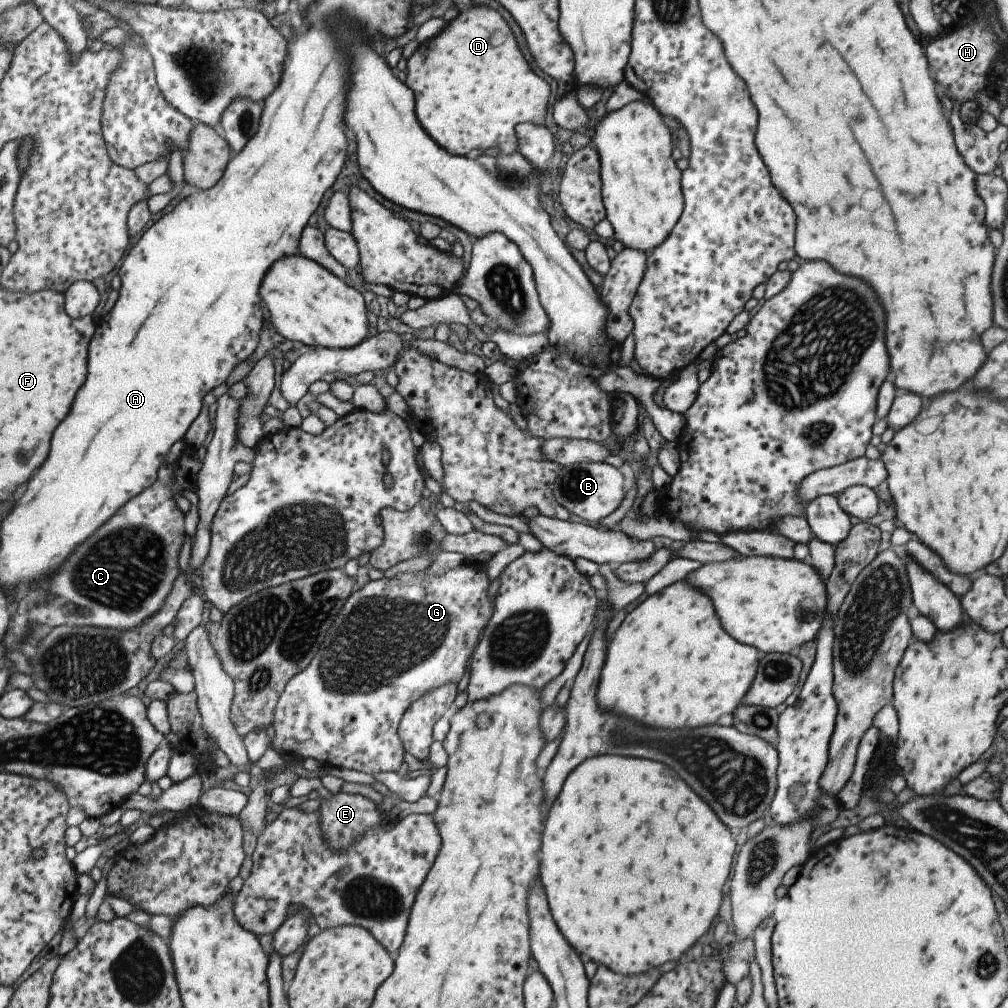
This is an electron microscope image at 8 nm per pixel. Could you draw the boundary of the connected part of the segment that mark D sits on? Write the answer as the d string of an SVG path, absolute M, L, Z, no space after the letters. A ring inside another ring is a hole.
M472 5L445 23L442 30L419 43L406 60L404 85L413 93L417 122L427 136L449 154L465 156L469 150L495 148L509 154L516 150L515 127L523 123L543 125L549 102L549 86L531 71L516 45L509 26L495 9Z

